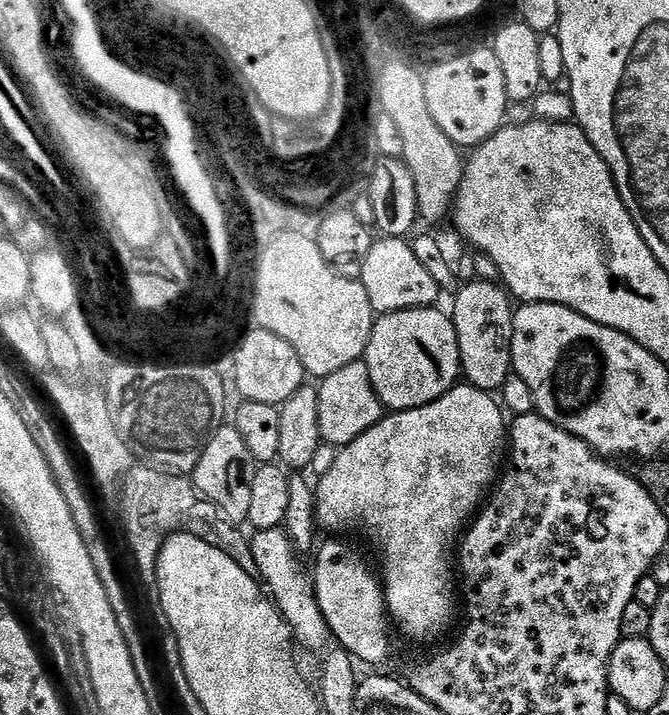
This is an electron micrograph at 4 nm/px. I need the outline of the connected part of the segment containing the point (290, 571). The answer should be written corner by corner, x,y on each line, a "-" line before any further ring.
283,527
274,530
262,530
251,537
254,562
258,562
259,579
263,587
270,593
277,610
290,626
292,639
304,648
324,648
330,644
330,633
326,618
322,618
322,610
318,606
316,591
307,567
300,565
301,557

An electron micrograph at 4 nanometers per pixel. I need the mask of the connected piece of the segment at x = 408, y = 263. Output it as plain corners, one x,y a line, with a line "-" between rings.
404,238
377,239
370,254
366,254
363,264
359,265
358,272
358,279
364,285
372,311
376,314
430,308
442,296
438,282
434,282
433,276
418,262
411,243

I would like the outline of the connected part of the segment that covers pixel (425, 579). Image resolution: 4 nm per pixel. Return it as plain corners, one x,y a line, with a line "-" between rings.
464,382
459,386
452,388
445,396
438,398
434,402
430,402
426,406
421,408
415,408
414,410
406,410
405,412
392,412
391,414
385,415
381,420
374,425
370,430
366,430
366,434
362,434
354,442
343,445
339,449
340,452
332,460
332,465
324,472
324,477
320,480
320,485
317,483
315,485
315,496
316,496
316,518
321,529
324,528
337,528
340,532
357,532
360,536
368,536
368,540
377,548
378,551
384,555
384,576
382,572
382,587
384,589
384,605
388,607
388,615
390,617
391,623
395,625
398,629
400,627
400,632
404,636
409,636
412,640
417,640
418,643
424,644
427,640
436,640
444,631
448,628
448,623
452,620
452,607
457,607
458,604
458,572
454,567
454,557
458,552
458,537
469,527
470,521
477,515
478,509
485,503
486,497
489,495
490,489
497,483
498,471
496,472
496,467
500,464
500,451
505,451
506,448
506,420
504,424
504,416
506,417
506,412
503,407
498,403
497,397
491,392
483,392
481,388
474,388
471,384

